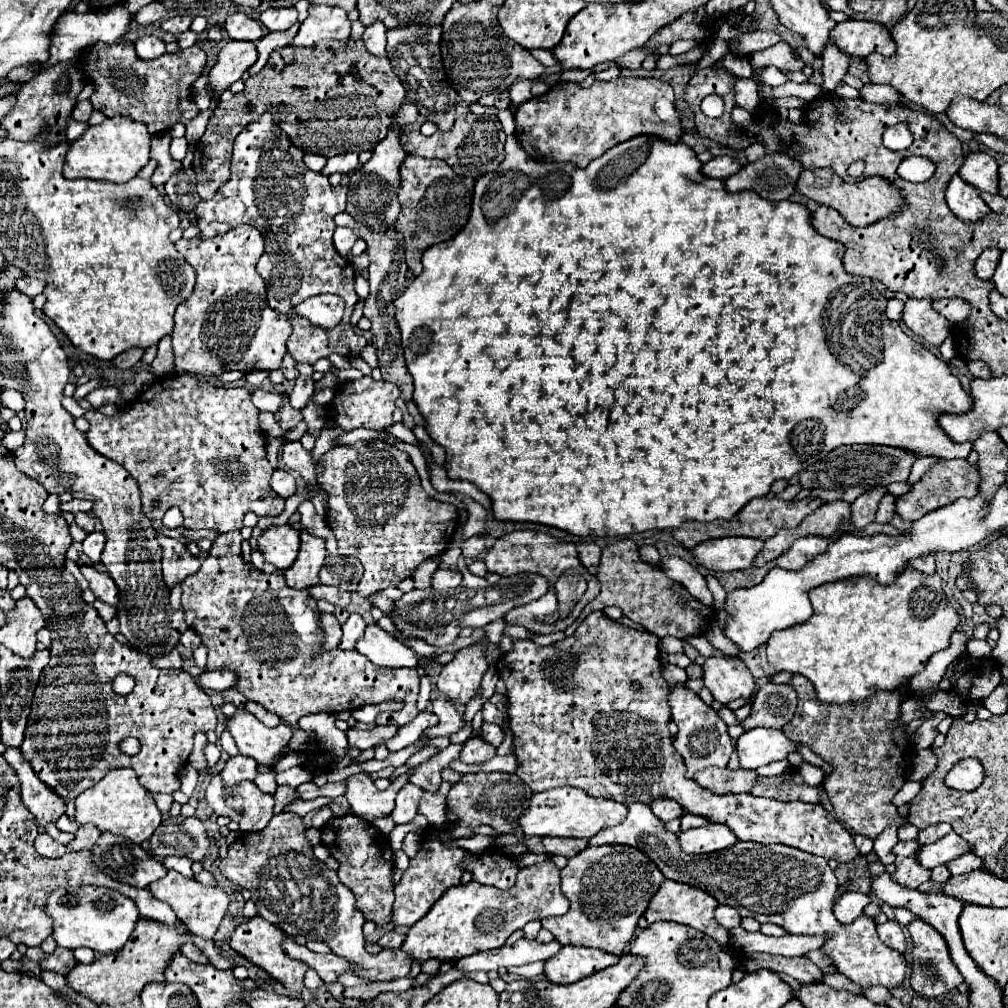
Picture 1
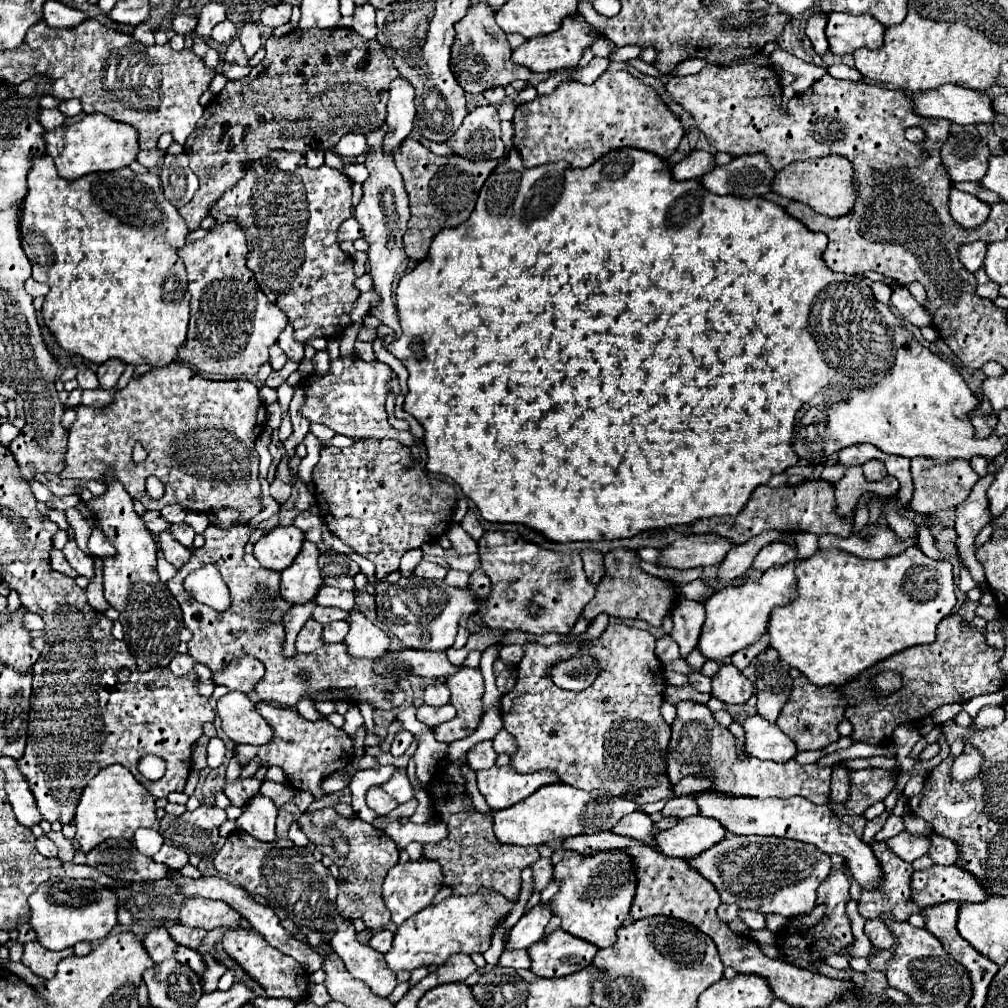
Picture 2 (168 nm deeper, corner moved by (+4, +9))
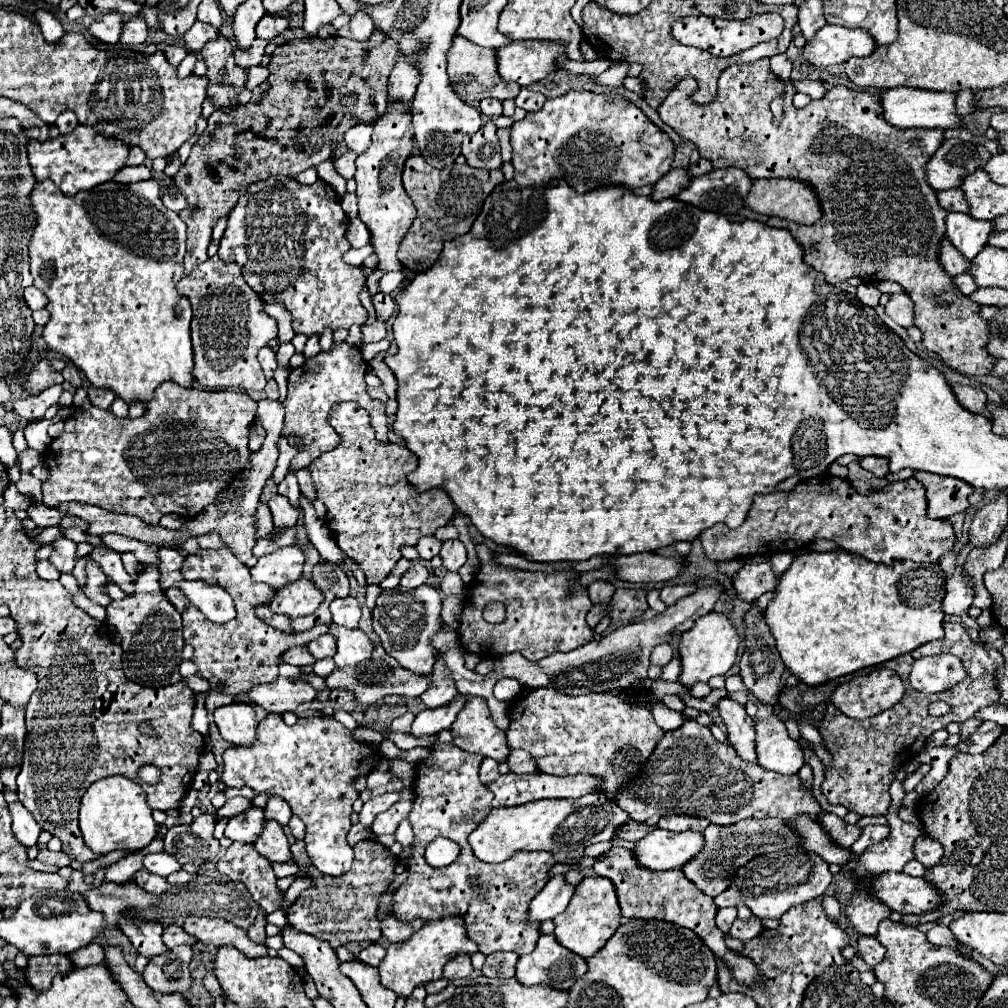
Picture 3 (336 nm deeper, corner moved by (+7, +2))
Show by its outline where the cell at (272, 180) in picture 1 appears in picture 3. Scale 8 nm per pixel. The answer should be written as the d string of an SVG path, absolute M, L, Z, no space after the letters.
M271 176L269 180L263 180L263 182L255 182L251 184L245 194L239 198L237 206L229 212L229 222L227 222L227 230L221 238L221 244L219 244L219 258L223 262L235 262L239 268L241 268L241 274L245 278L245 282L265 300L265 302L279 302L283 304L291 316L293 316L293 330L299 332L299 334L305 334L305 336L313 336L313 334L323 334L325 328L331 328L331 330L337 330L337 328L351 328L353 324L357 326L363 326L365 320L367 320L367 310L361 306L361 300L359 300L359 294L363 290L363 286L367 284L367 276L365 272L359 268L359 266L351 266L347 262L343 262L343 254L351 248L351 244L347 242L345 238L345 232L347 232L347 226L349 226L349 218L347 214L343 212L341 204L339 204L339 196L337 192L323 180L317 180L315 184L311 186L303 186L299 184L297 180L289 178L289 176Z

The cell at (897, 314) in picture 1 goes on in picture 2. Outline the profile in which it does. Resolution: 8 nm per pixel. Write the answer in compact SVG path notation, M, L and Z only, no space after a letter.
M872 283L870 287L872 287L872 293L874 293L874 297L876 297L880 303L884 303L884 305L888 305L888 303L890 303L892 287L888 287L888 285L884 285L884 283Z

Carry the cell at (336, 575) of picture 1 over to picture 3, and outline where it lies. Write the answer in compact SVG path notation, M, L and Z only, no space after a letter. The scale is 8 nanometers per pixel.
M319 562L315 566L315 570L313 570L313 578L315 578L315 586L319 590L329 590L337 598L349 596L349 580L347 580L345 572L337 564Z

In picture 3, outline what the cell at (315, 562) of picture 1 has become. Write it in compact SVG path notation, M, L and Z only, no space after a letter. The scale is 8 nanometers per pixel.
M305 578L281 588L275 592L269 608L275 614L283 614L289 618L309 616L323 602L323 594Z

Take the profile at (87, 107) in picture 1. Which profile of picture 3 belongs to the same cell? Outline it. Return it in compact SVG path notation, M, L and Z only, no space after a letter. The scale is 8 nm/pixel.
M69 110L63 112L63 114L55 120L55 126L59 128L61 134L69 134L69 132L73 132L77 124L79 124L79 122L77 122L77 116L75 116L73 112L69 112Z

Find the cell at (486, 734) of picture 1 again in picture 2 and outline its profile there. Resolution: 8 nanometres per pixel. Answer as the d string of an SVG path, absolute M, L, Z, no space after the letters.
M500 729L500 733L496 733L496 737L492 739L492 745L494 745L496 753L508 753L510 755L516 751L514 737L506 729Z

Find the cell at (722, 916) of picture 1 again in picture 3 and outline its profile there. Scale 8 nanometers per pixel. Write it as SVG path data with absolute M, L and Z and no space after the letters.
M719 908L717 910L717 928L721 932L729 932L731 924L735 922L737 918L737 910L735 908Z

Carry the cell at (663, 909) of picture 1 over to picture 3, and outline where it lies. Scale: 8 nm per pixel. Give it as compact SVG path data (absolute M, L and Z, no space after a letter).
M613 846L609 852L605 852L605 858L595 862L593 870L595 874L605 876L613 882L613 886L617 888L617 900L625 918L661 918L661 920L685 926L693 930L715 952L717 958L725 960L729 968L733 968L733 976L737 978L737 982L753 984L757 980L757 966L749 958L729 950L723 940L723 932L715 926L717 910L715 910L713 898L697 890L685 876L681 876L681 870L677 868L665 870L665 872L647 870L637 864L631 850L619 848L619 846Z

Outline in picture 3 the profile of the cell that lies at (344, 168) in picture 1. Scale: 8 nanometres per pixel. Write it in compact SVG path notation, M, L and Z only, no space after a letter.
M357 124L351 130L345 132L345 144L349 150L361 154L371 146L371 132L373 126L371 124Z

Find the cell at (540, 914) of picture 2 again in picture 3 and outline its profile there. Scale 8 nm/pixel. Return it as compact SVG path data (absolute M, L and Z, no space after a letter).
M561 874L553 876L545 884L545 888L531 900L529 922L545 922L549 918L555 918L569 906L573 894L575 894L575 886L567 884L565 876Z

